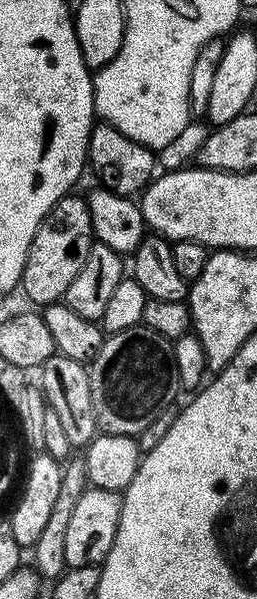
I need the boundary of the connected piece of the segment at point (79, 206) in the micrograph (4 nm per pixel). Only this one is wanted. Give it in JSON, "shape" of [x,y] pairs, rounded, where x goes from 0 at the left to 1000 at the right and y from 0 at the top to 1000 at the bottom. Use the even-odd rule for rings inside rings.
{"shape":[[[292,327],[241,329],[144,379],[144,392],[128,392],[128,406],[89,447],[82,482],[105,487],[113,501],[140,503],[140,511],[202,509],[257,491],[261,481],[331,446],[358,409],[374,407],[339,337],[319,327]]]}

